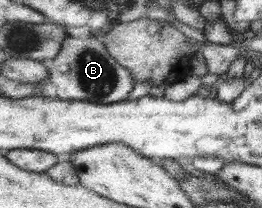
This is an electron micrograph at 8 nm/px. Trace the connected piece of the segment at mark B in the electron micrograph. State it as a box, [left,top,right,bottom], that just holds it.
[46,33,137,104]

